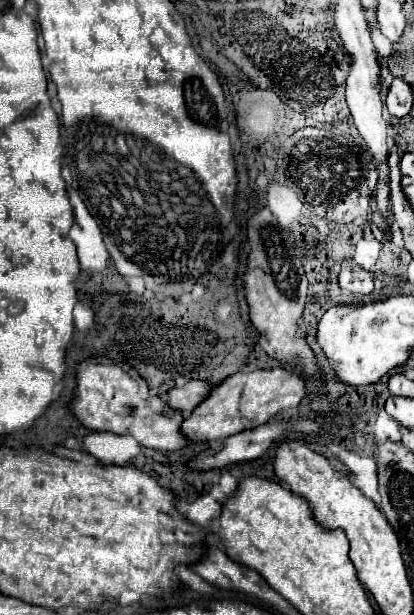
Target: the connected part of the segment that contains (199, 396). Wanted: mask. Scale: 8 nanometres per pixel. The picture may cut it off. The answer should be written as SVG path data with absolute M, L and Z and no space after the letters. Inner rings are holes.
M185 381L175 385L167 391L167 405L171 409L177 409L183 413L183 417L189 417L189 413L209 395L209 383L207 381Z

